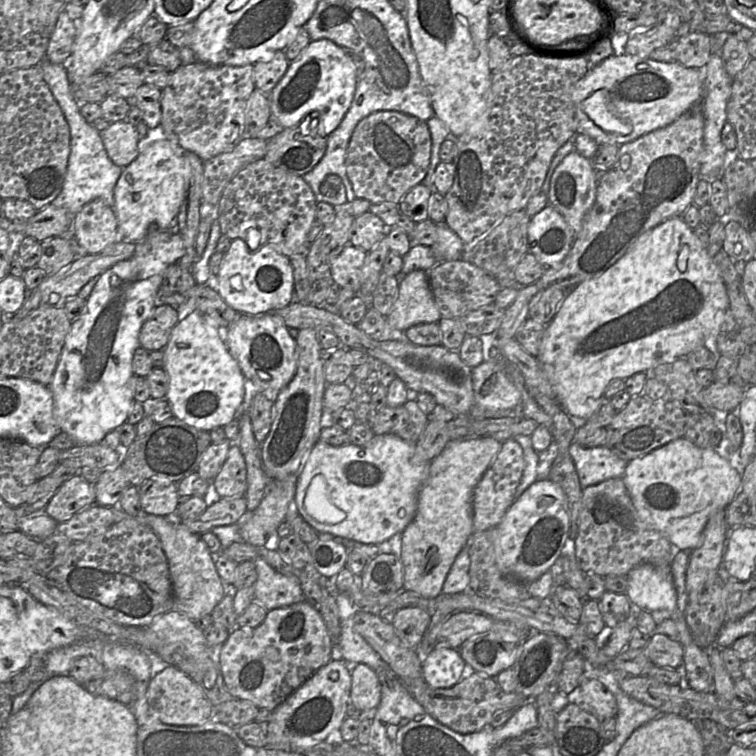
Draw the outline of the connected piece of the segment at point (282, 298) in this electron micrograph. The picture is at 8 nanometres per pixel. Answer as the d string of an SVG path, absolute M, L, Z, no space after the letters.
M233 239L216 276L218 293L231 308L241 314L262 315L291 303L294 291L293 268L289 258L270 245L251 251L244 240Z

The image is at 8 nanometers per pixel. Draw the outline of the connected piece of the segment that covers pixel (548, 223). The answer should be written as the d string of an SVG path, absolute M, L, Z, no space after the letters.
M549 204L531 218L528 242L529 252L545 267L557 267L568 255L574 233L562 214Z

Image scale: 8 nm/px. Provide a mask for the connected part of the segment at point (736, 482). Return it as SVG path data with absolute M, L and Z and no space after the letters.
M685 437L628 462L623 480L643 521L682 551L698 547L711 516L733 501L742 483L738 470L716 449L700 448Z

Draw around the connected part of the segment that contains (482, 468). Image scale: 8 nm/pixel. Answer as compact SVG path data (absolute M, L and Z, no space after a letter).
M491 436L464 437L450 440L444 450L429 463L429 476L422 485L417 499L414 519L401 533L403 564L403 588L427 599L442 594L445 579L458 554L473 534L473 493L486 470L493 463L501 449L501 443Z

